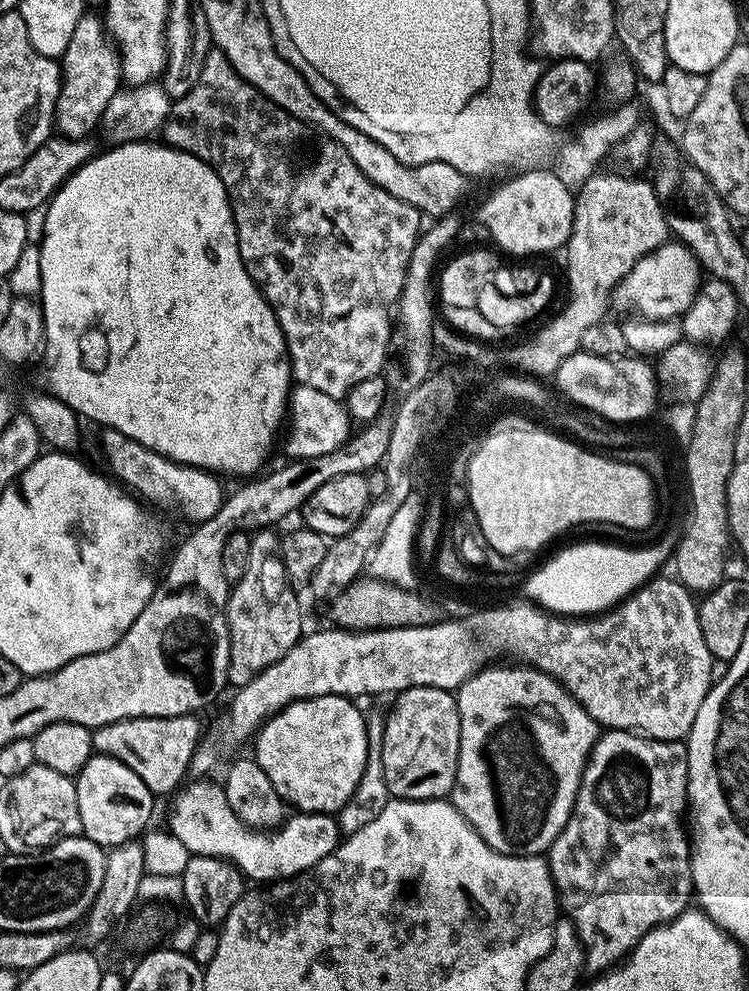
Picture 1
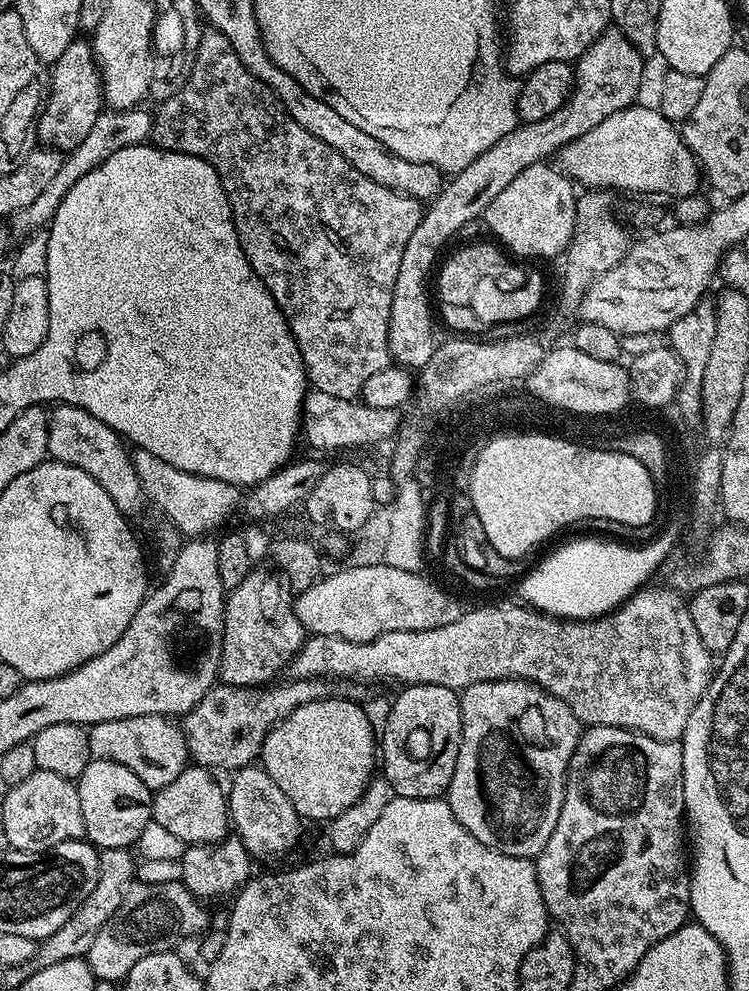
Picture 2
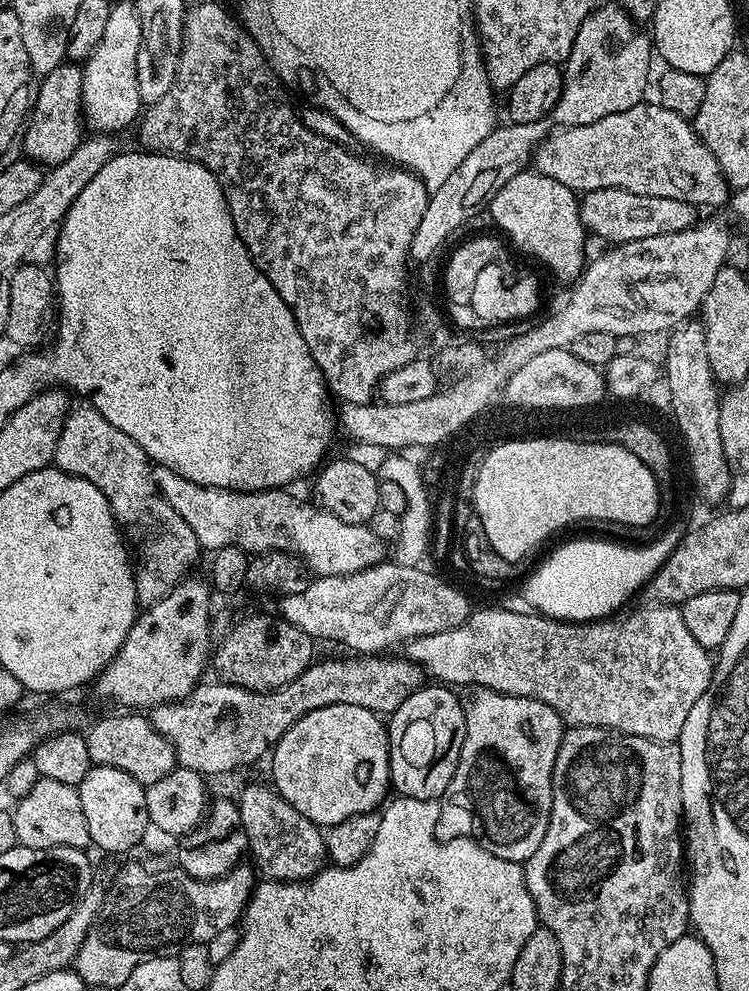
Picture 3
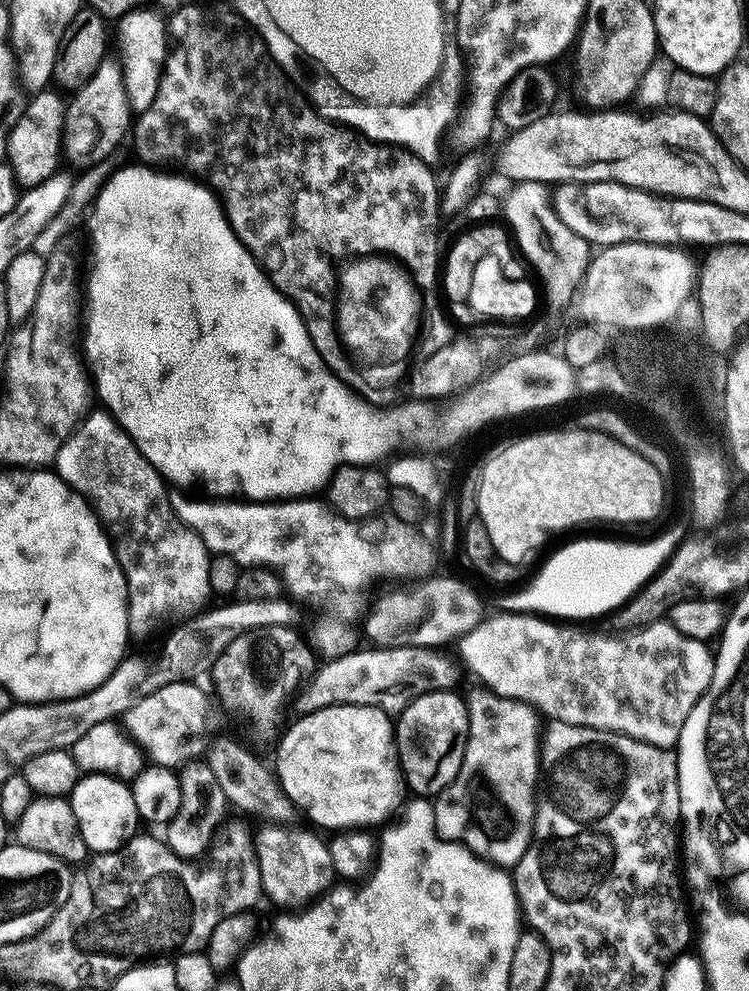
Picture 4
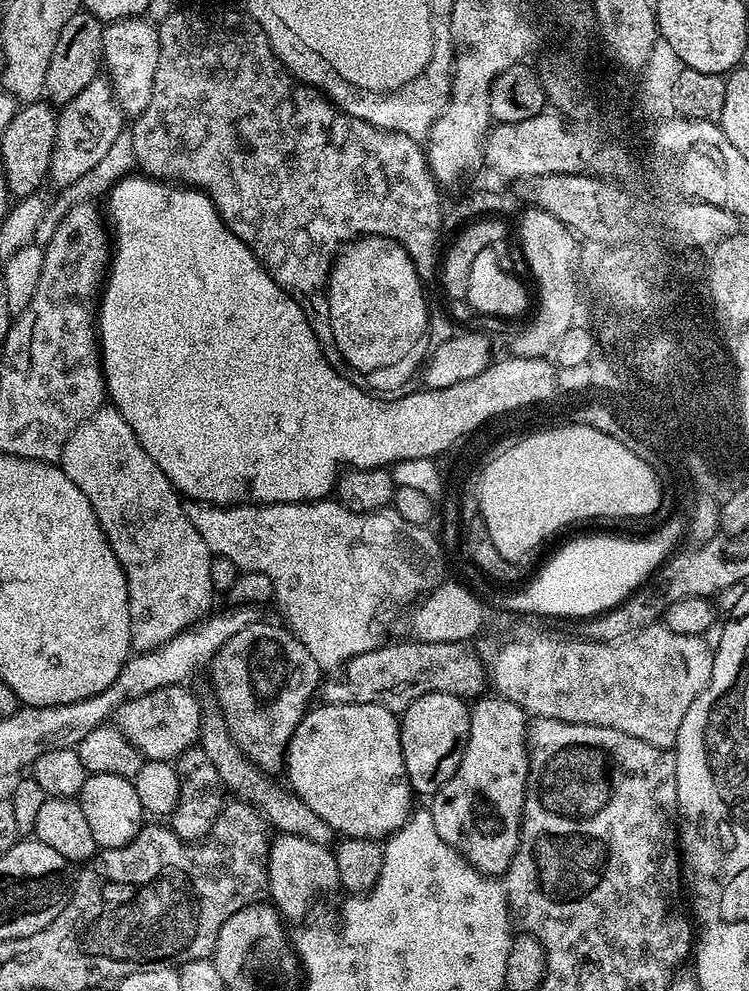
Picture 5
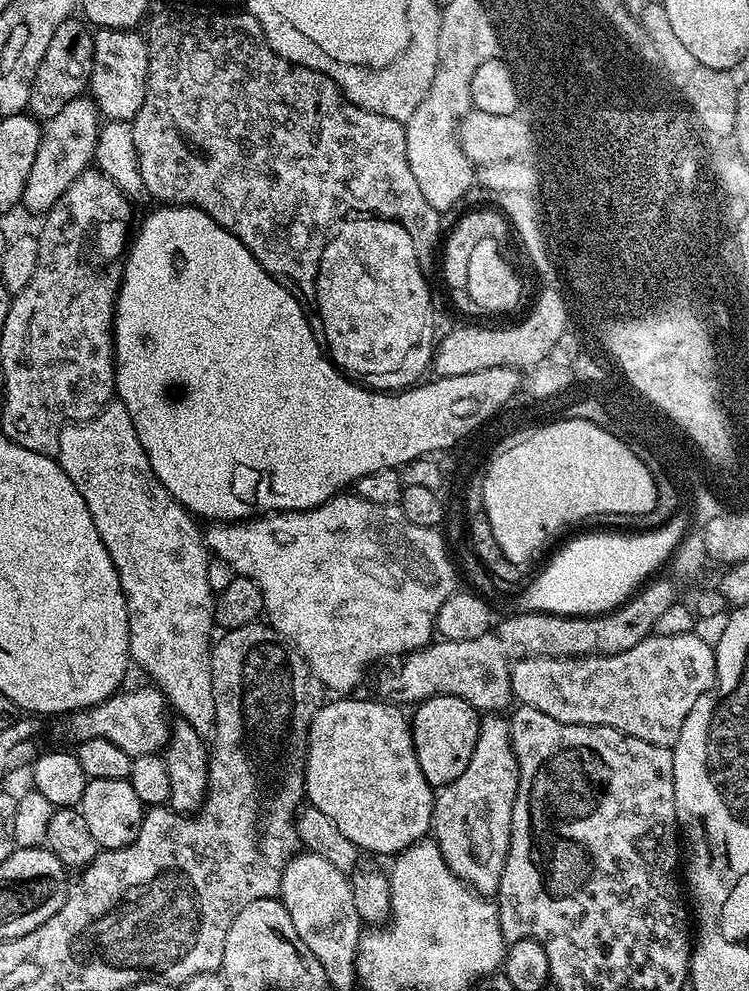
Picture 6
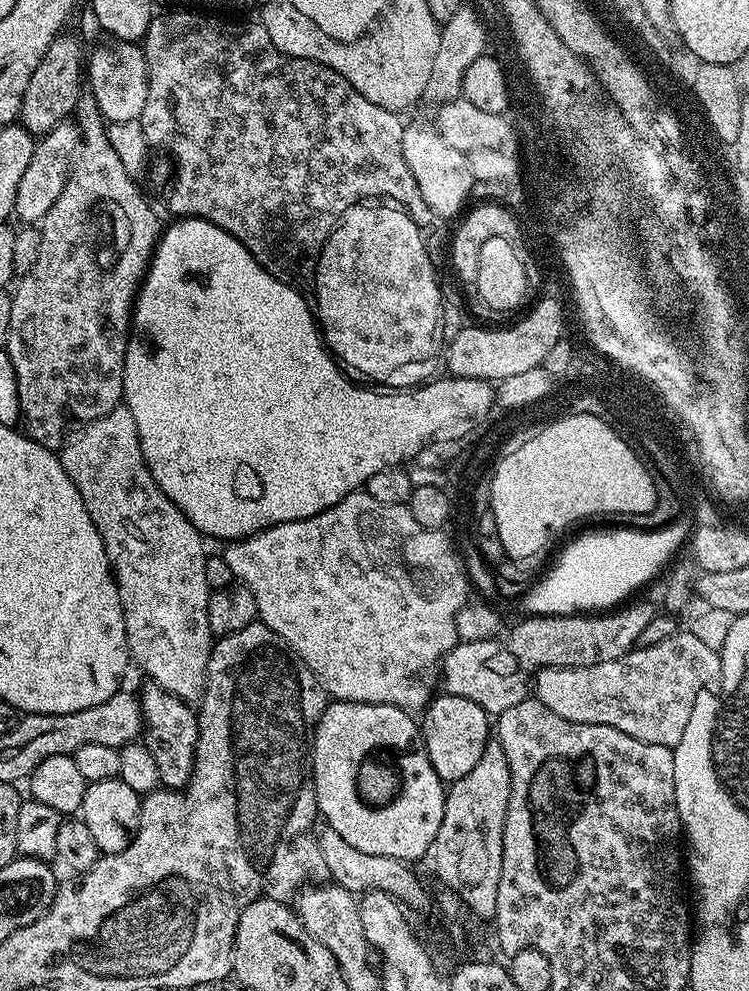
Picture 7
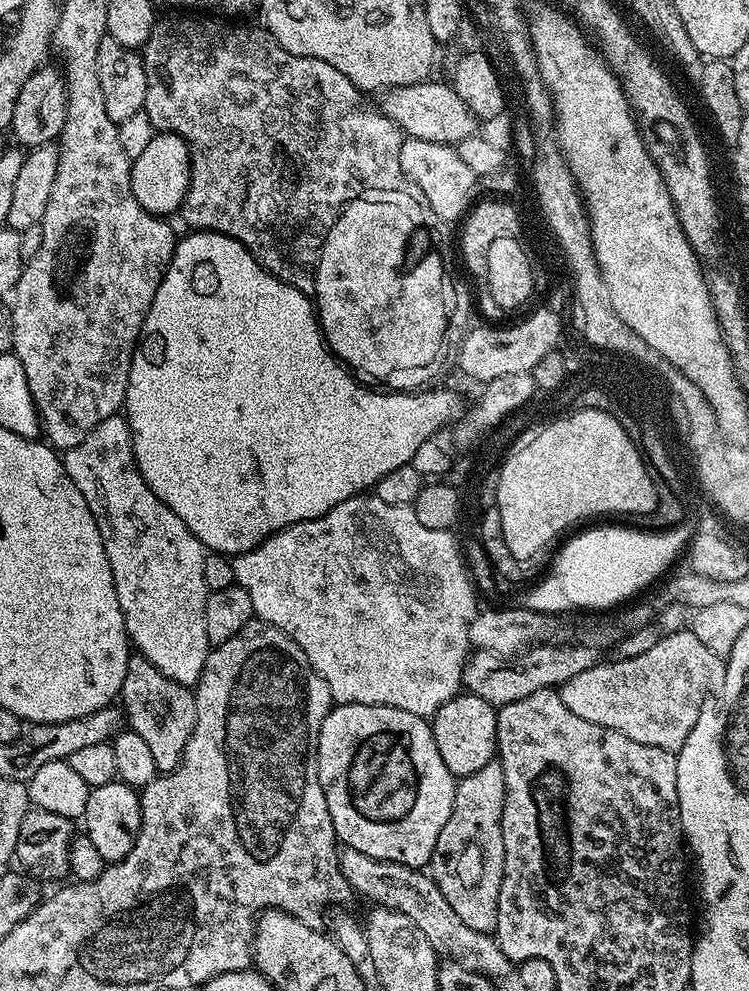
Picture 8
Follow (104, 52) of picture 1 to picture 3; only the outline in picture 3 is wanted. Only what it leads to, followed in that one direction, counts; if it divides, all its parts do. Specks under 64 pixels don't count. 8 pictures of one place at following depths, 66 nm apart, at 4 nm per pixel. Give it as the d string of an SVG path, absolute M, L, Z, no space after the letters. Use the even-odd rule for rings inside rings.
M65 62L47 72L34 92L34 103L22 129L23 155L41 166L55 166L66 162L82 139L82 84L84 73L76 62Z

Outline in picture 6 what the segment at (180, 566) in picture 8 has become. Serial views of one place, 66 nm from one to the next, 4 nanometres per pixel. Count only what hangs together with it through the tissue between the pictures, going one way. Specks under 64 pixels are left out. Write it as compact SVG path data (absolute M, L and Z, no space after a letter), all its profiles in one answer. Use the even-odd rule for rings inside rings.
M113 400L94 418L81 420L65 426L58 442L58 459L62 470L70 478L70 482L74 482L78 494L82 494L82 498L90 510L90 518L94 518L94 526L98 526L98 534L102 538L102 542L118 570L118 578L120 579L120 585L124 591L126 606L128 607L128 650L135 667L137 664L142 671L148 672L149 678L152 679L149 681L164 693L169 705L175 711L176 708L180 711L178 713L179 719L184 720L190 726L194 726L194 730L198 735L205 738L211 737L216 730L214 682L212 681L212 649L210 647L214 640L212 632L214 633L214 621L216 619L216 601L213 592L210 590L210 582L206 578L206 566L210 559L210 553L204 542L201 525L197 523L187 508L182 507L168 493L166 486L162 486L162 482L154 474L154 470L150 466L150 458L146 458L146 450L142 450L142 442L138 442L138 434L136 433L134 422L130 418L130 410L126 410L125 404L119 400Z

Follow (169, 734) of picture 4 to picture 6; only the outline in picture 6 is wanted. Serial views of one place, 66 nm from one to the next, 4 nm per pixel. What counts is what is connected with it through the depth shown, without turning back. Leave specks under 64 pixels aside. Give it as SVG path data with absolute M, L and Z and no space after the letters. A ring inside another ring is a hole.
M155 686L132 688L129 692L117 690L110 699L93 708L83 708L80 712L70 712L63 717L64 732L72 742L89 740L97 736L114 742L114 746L126 750L128 756L145 756L151 752L159 753L168 743L170 731L170 705L163 692Z

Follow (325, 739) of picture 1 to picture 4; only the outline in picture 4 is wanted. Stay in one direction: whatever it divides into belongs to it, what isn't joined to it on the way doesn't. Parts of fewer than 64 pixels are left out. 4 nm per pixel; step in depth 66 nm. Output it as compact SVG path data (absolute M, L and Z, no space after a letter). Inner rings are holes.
M330 706L296 718L296 721L285 730L284 737L281 738L280 745L276 748L274 771L276 779L280 781L282 790L290 798L290 802L294 802L303 815L305 812L317 824L317 826L315 825L317 829L372 830L375 829L375 824L380 824L379 826L387 825L401 811L406 800L404 775L400 769L400 759L396 753L396 730L393 717L389 713L383 712L381 708L375 708L374 706Z

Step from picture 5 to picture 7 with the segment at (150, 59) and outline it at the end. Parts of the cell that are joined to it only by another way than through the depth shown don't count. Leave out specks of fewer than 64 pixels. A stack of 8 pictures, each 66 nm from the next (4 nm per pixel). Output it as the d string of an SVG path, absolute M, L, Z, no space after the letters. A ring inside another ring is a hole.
M104 38L93 52L91 49L87 53L86 84L108 124L139 120L148 93L148 67L143 47L131 40Z

